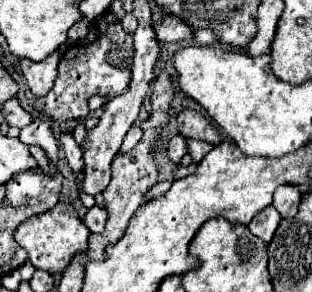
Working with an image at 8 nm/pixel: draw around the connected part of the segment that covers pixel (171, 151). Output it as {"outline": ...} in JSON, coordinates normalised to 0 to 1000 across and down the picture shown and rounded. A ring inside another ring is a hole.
{"outline":[[[558,466],[551,479],[545,479],[545,493],[538,493],[538,541],[545,541],[545,555],[558,555],[564,568],[577,562],[577,548],[583,548],[583,534],[603,521],[603,507],[596,507],[596,479],[583,473],[583,466]]]}

